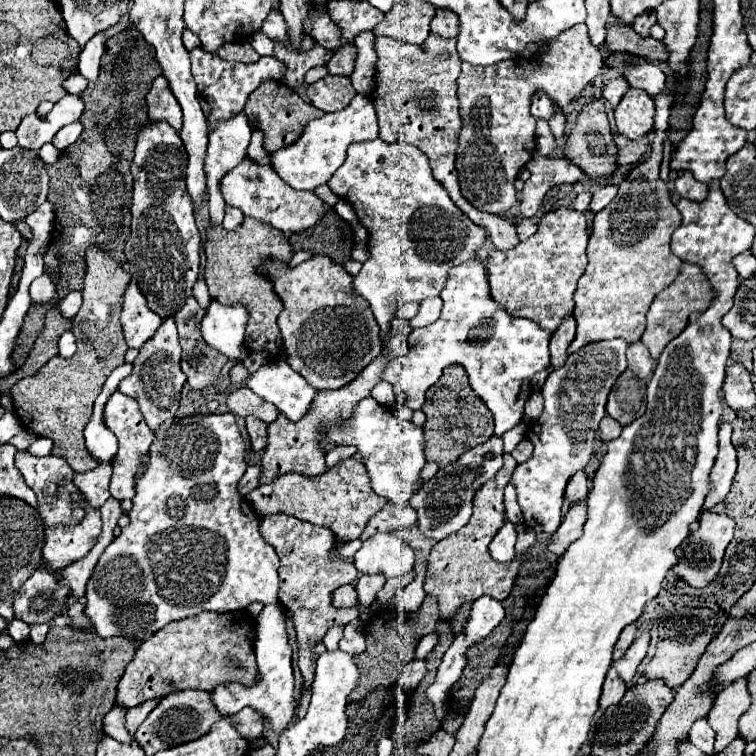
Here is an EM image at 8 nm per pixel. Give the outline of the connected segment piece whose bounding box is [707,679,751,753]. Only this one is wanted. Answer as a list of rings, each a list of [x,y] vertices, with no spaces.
[[[737,679],[727,689],[721,689],[715,703],[707,715],[709,725],[715,731],[715,753],[725,749],[735,737],[739,737],[737,721],[749,709],[751,695],[747,689],[747,679]]]

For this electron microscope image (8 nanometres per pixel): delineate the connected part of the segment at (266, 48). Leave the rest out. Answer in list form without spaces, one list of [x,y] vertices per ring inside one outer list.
[[[261,31],[253,33],[253,37],[249,37],[249,43],[253,45],[253,49],[255,49],[259,55],[273,55],[275,43],[269,41],[269,37],[265,37]]]

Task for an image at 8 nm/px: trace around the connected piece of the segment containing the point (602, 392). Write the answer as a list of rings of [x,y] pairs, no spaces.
[[[611,339],[611,341],[599,341],[599,343],[585,345],[577,353],[571,353],[567,363],[559,371],[551,373],[547,377],[543,389],[541,389],[543,399],[545,399],[545,409],[543,409],[539,419],[529,423],[529,429],[527,429],[527,439],[535,447],[533,455],[525,463],[517,465],[517,469],[511,477],[511,483],[517,487],[517,501],[519,501],[519,507],[523,511],[525,525],[535,531],[537,541],[547,541],[559,529],[565,485],[577,469],[585,469],[585,465],[589,463],[589,459],[595,451],[597,429],[599,429],[599,421],[605,417],[605,401],[607,401],[607,395],[609,395],[609,389],[613,387],[617,377],[627,369],[627,363],[625,363],[627,345],[629,343],[621,341],[621,339]]]

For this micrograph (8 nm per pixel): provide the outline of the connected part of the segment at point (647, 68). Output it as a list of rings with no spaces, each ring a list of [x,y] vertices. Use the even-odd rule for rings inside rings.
[[[613,53],[611,65],[629,81],[631,87],[645,89],[651,97],[657,97],[665,89],[665,73],[645,59],[633,63],[627,53]]]

